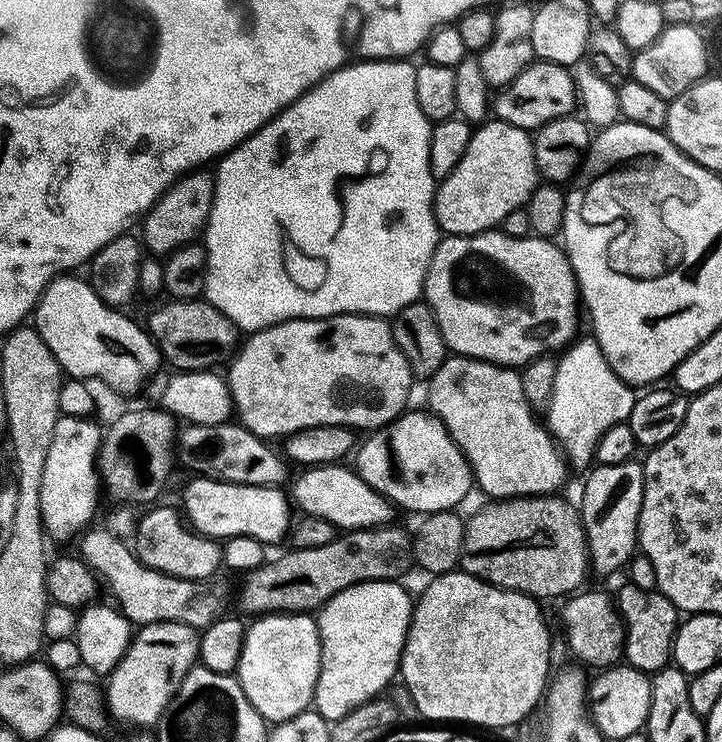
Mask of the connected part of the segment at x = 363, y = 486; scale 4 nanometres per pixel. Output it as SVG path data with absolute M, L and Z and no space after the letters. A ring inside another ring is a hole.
M309 467L305 476L290 492L295 507L309 517L326 520L337 530L345 533L361 532L364 529L379 529L391 525L394 508L379 492L376 492L366 481L361 480L355 471L330 472L327 467ZM300 507L300 508L299 508ZM344 528L344 529L343 529Z

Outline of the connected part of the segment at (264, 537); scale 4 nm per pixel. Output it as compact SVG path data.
M192 478L184 492L184 512L187 523L201 536L227 542L237 536L249 536L265 546L276 544L292 524L293 505L279 487L255 488L245 484L221 484L219 480Z

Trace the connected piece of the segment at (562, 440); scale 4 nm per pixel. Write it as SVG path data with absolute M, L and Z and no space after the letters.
M577 339L561 355L565 356L559 357L556 366L556 387L552 392L551 401L546 408L548 409L548 421L546 421L546 424L557 445L567 455L569 452L572 456L591 457L596 451L596 445L599 444L600 439L609 430L614 426L625 423L631 418L638 396L631 384L626 383L622 378L618 378L618 374L614 374L614 370L606 362L606 358L595 339L587 339Z

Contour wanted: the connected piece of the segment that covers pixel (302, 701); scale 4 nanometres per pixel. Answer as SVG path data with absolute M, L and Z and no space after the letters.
M271 614L264 616L256 625L247 629L244 638L244 653L240 659L238 679L248 701L258 710L266 722L284 724L309 711L316 699L316 683L320 681L322 645L320 625L308 614Z

